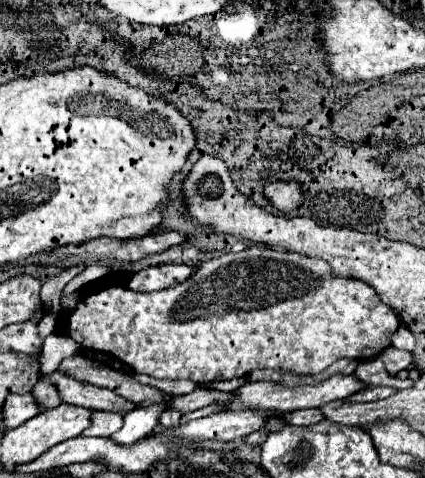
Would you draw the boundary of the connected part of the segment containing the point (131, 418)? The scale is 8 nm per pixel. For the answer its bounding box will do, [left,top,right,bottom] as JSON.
[111,402,165,444]

